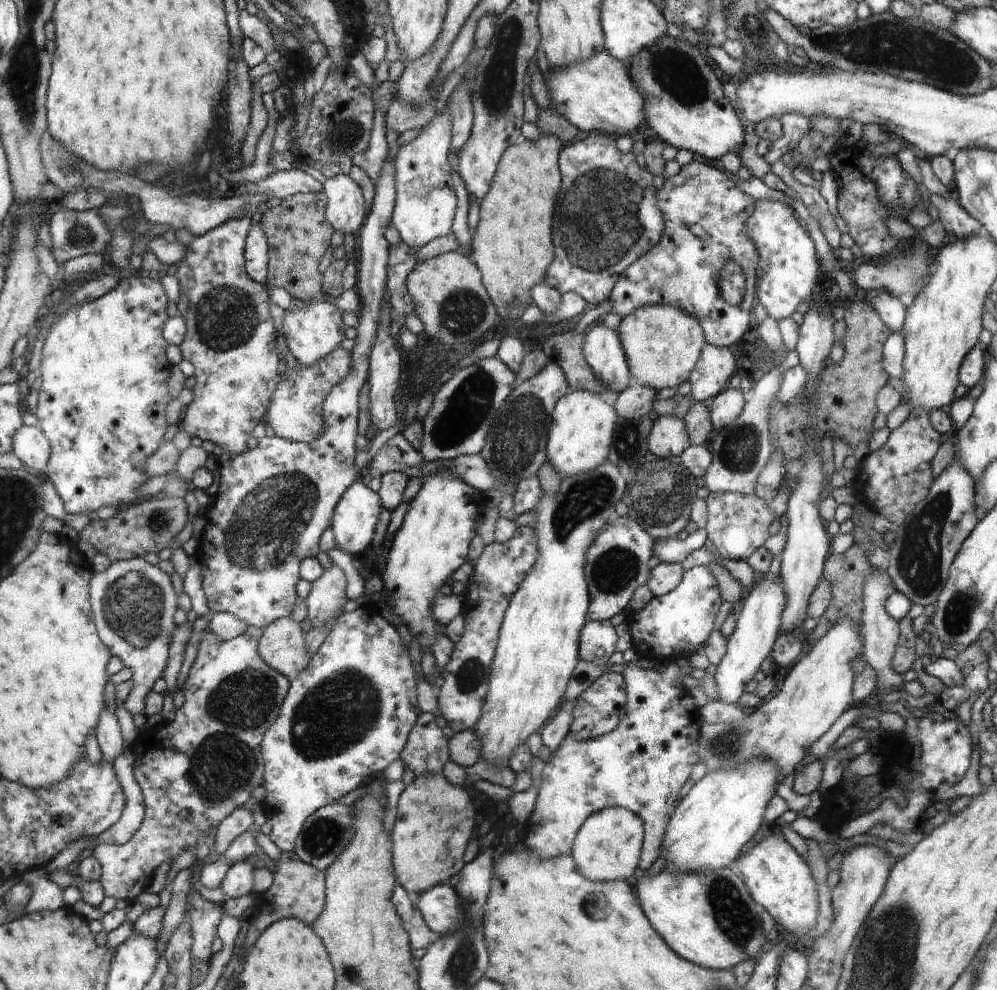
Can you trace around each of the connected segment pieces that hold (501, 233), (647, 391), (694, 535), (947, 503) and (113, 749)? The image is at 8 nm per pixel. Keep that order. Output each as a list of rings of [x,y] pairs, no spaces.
[[[554,134],[542,135],[536,142],[516,141],[503,154],[494,184],[480,202],[470,258],[480,267],[483,285],[506,320],[520,319],[524,310],[534,304],[532,289],[544,282],[546,270],[554,260],[552,219],[560,190],[558,160],[563,145]]]
[[[636,382],[630,385],[630,388],[619,393],[614,402],[617,418],[642,418],[652,411],[652,402],[657,398],[657,390],[649,386],[642,386]]]
[[[697,527],[694,532],[656,542],[654,550],[661,562],[682,563],[694,550],[704,547],[708,538],[706,529]]]
[[[958,454],[950,466],[934,479],[927,496],[916,504],[906,520],[893,528],[896,537],[887,551],[889,560],[884,566],[894,588],[922,607],[935,604],[961,544],[980,522],[974,502],[974,480],[960,464]]]
[[[106,708],[104,714],[102,714],[102,718],[100,718],[97,736],[104,758],[114,764],[116,758],[118,758],[127,747],[124,734],[122,734],[120,720],[118,720],[118,716],[116,716],[110,708]]]

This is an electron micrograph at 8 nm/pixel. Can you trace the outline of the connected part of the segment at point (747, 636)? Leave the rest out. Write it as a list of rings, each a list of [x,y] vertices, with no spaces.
[[[762,577],[758,584],[754,584],[749,593],[743,598],[738,609],[738,623],[727,643],[727,650],[721,661],[714,669],[718,700],[724,704],[738,704],[738,698],[746,692],[746,684],[754,678],[760,670],[762,662],[770,656],[779,638],[780,622],[786,608],[786,594],[780,577]]]

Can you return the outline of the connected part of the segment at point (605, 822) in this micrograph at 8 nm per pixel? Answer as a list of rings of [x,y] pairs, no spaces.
[[[608,807],[590,814],[580,826],[572,855],[576,866],[586,878],[593,881],[627,880],[638,868],[640,848],[642,848],[642,819],[631,810],[622,807]]]

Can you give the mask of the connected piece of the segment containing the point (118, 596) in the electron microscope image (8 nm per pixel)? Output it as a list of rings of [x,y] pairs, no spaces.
[[[144,558],[113,561],[112,566],[96,573],[91,582],[92,606],[100,636],[113,654],[134,671],[135,685],[124,702],[133,716],[147,713],[148,694],[156,682],[165,678],[172,654],[178,612],[178,594],[172,576]]]

